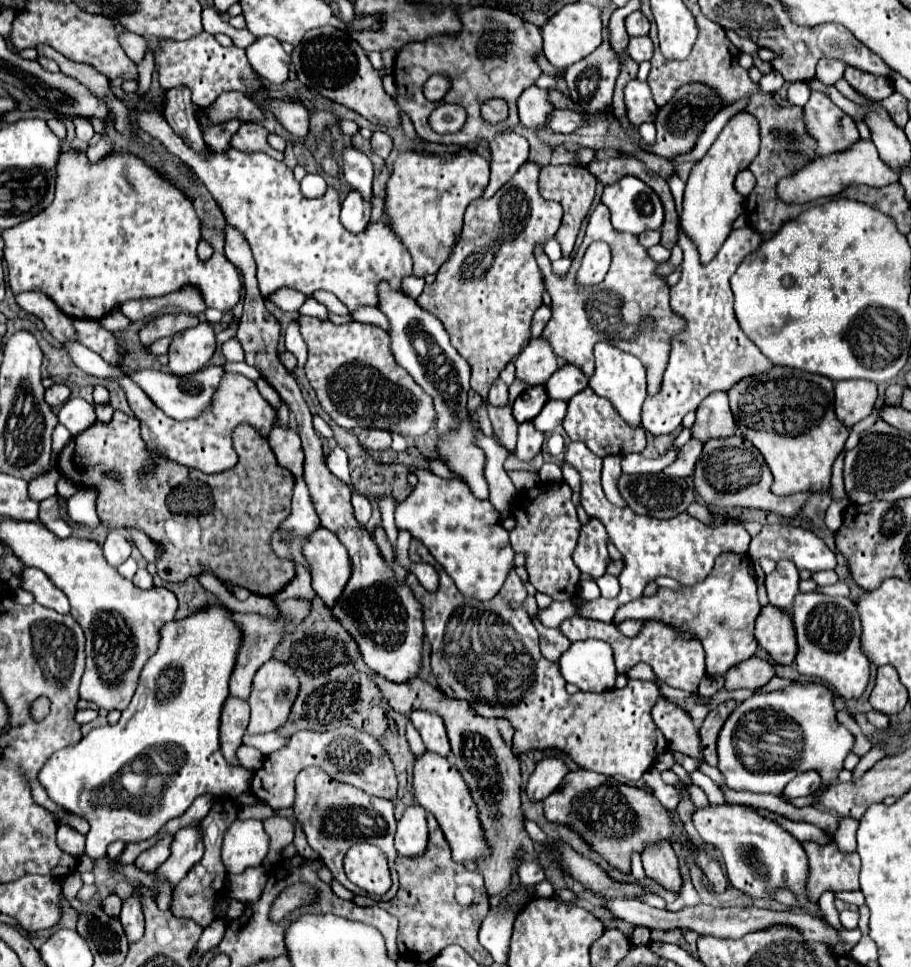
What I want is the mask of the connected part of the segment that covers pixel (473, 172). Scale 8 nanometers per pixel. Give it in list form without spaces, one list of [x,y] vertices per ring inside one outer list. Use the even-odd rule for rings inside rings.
[[[407,152],[395,160],[385,186],[387,224],[403,240],[413,256],[413,274],[435,274],[451,254],[463,226],[463,212],[473,198],[479,198],[489,180],[489,162],[479,154],[459,152],[447,158]]]

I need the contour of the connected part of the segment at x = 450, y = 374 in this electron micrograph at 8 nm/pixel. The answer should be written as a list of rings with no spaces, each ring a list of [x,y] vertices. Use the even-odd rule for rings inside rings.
[[[381,280],[377,286],[379,302],[377,308],[389,320],[389,338],[391,352],[401,368],[405,368],[411,378],[433,398],[435,406],[435,428],[437,428],[437,454],[445,462],[451,474],[459,476],[473,492],[475,498],[489,498],[489,484],[485,480],[485,452],[475,444],[473,424],[467,410],[469,386],[469,364],[459,352],[451,346],[449,334],[443,324],[431,316],[419,302],[403,292],[393,290],[387,280]]]

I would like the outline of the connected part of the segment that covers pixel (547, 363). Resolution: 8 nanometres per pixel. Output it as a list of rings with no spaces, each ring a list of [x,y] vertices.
[[[537,338],[531,340],[515,360],[515,376],[527,386],[543,386],[557,370],[557,356],[551,346]]]

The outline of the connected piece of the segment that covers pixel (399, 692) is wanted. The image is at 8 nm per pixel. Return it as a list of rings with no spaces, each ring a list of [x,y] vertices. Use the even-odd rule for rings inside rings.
[[[381,676],[375,678],[383,696],[387,698],[389,706],[397,712],[413,712],[413,710],[427,710],[435,712],[443,718],[451,750],[455,754],[455,766],[463,774],[471,794],[479,806],[479,818],[487,830],[487,840],[493,846],[493,854],[479,864],[487,880],[487,892],[499,894],[507,888],[513,868],[519,864],[515,860],[515,852],[523,848],[527,854],[533,854],[533,842],[523,828],[523,812],[521,812],[521,774],[519,774],[519,760],[511,754],[511,738],[513,728],[507,720],[485,720],[475,714],[475,710],[465,700],[451,700],[439,688],[433,690],[421,678],[411,678],[407,682],[389,682]]]

